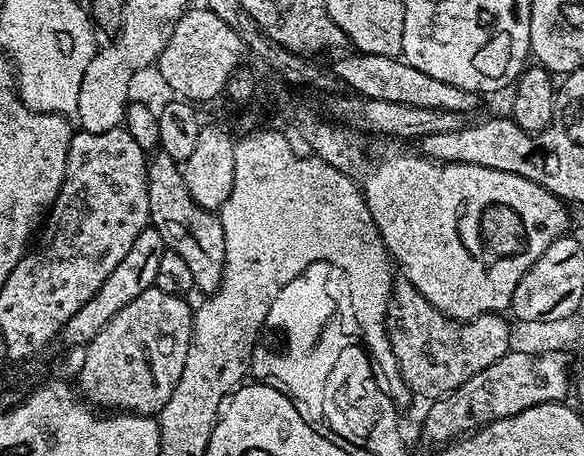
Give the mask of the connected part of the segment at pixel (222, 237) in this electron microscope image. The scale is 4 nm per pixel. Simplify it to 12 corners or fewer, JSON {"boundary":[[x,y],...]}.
{"boundary":[[170,155],[148,157],[151,228],[211,295],[226,235]]}

